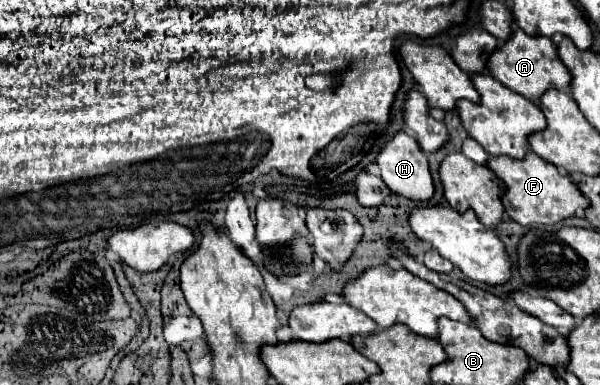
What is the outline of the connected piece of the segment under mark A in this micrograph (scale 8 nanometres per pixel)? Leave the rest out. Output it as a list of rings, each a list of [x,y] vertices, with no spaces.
[[[517,29],[511,33],[507,41],[503,41],[487,59],[485,71],[501,81],[511,91],[523,95],[525,99],[539,103],[539,97],[547,89],[567,89],[569,87],[569,71],[567,67],[557,59],[557,47],[555,43],[545,35],[527,35],[525,31]]]

